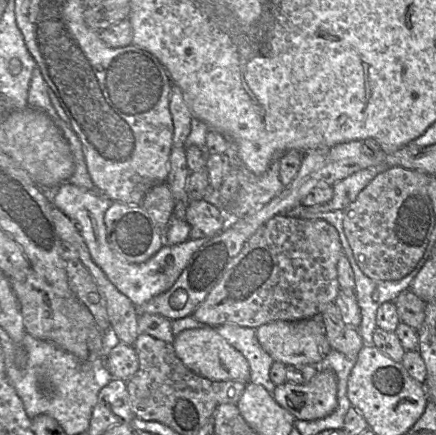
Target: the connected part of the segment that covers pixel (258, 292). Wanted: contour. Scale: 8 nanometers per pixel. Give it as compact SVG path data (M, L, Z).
M276 215L244 243L191 316L210 326L236 323L255 329L275 320L319 317L340 291L337 262L341 255L337 230L326 221Z

